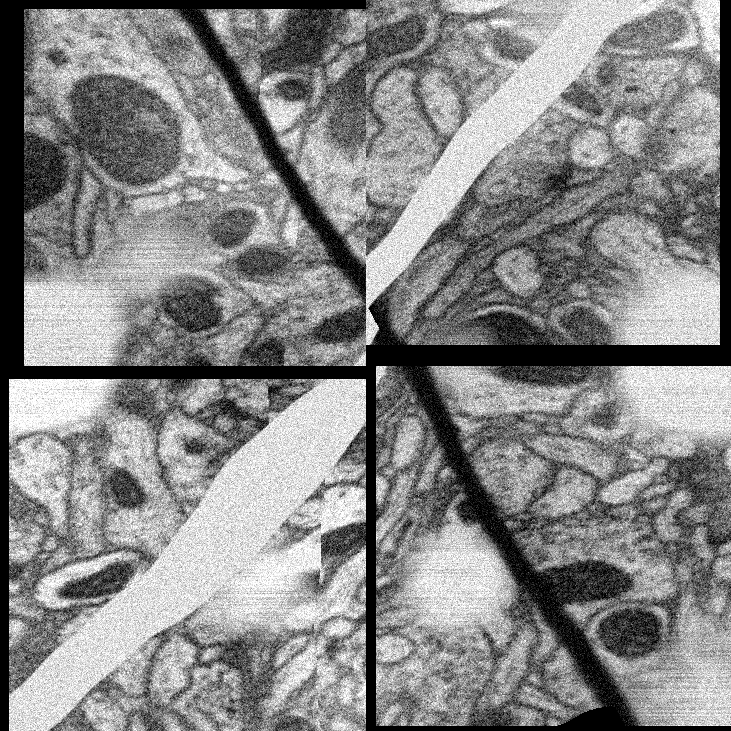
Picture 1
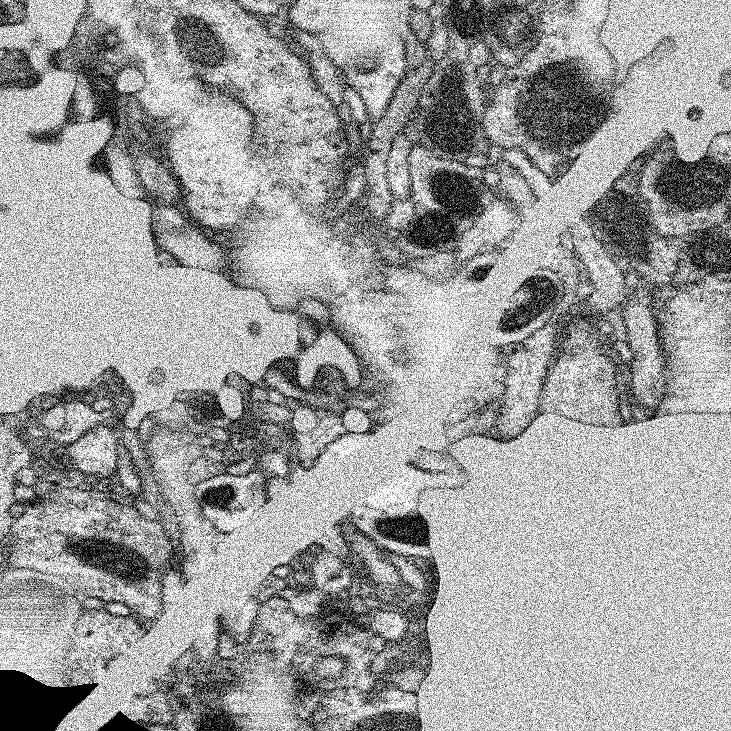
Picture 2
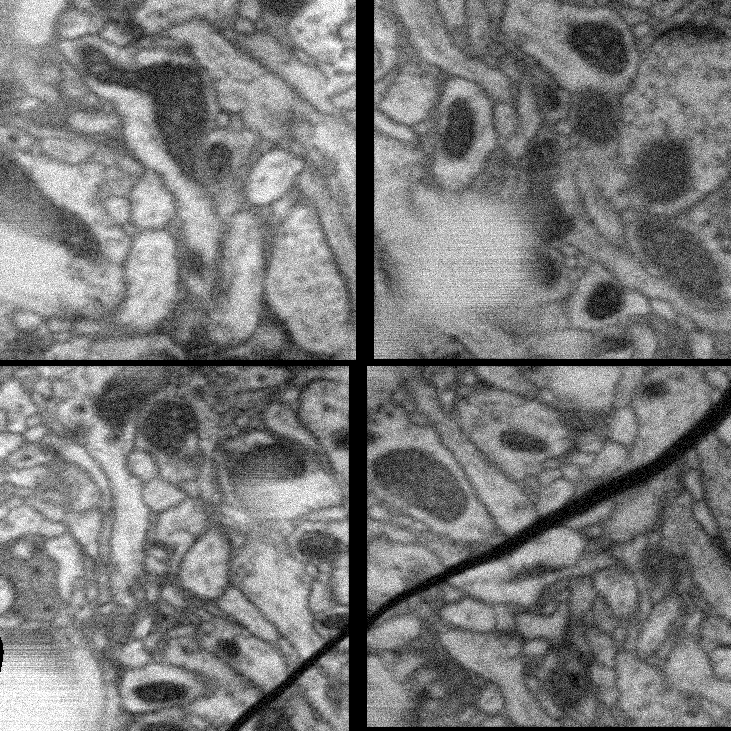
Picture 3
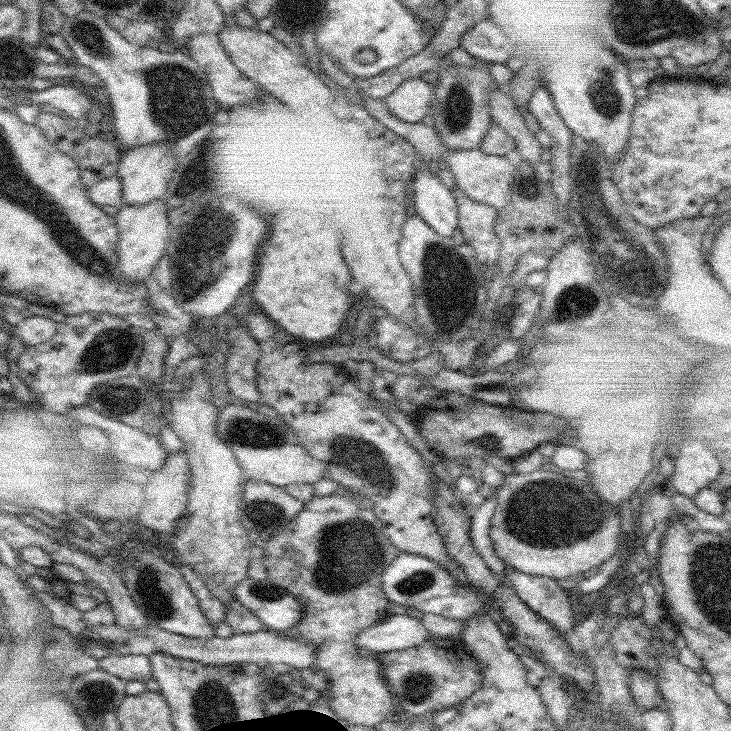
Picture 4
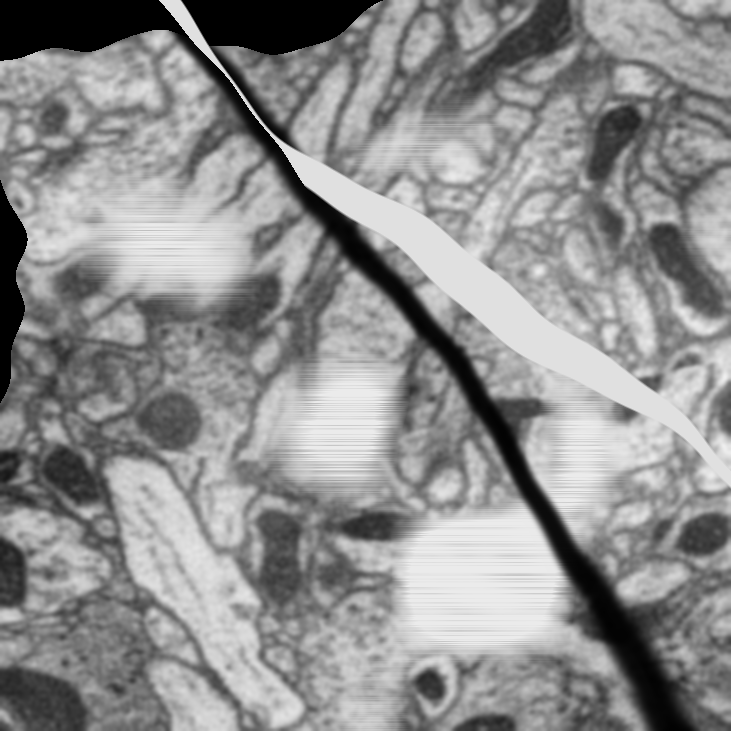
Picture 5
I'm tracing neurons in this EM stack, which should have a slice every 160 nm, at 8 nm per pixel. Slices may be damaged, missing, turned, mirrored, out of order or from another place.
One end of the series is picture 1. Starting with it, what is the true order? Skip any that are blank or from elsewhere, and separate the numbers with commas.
1, 2, 3, 4, 5

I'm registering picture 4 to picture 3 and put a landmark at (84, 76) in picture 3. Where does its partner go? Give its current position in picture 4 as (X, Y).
(92, 61)

